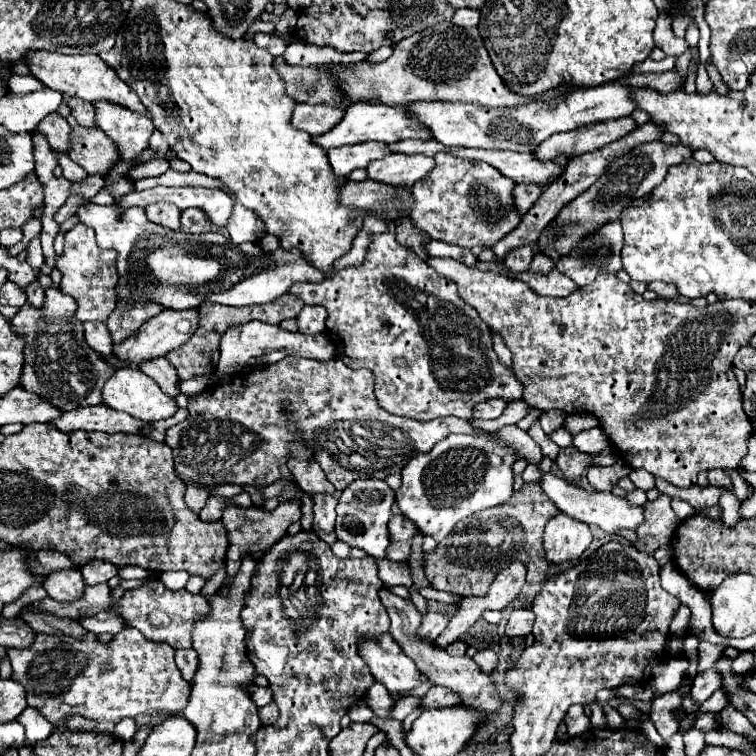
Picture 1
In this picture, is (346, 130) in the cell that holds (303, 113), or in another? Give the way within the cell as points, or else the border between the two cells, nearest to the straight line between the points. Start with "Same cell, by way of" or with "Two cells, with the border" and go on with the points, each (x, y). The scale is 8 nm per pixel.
Two cells, with the border (313, 137), (327, 134), (334, 126), (337, 126), (346, 115), (346, 106)

